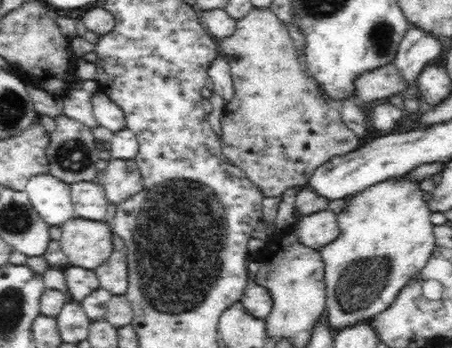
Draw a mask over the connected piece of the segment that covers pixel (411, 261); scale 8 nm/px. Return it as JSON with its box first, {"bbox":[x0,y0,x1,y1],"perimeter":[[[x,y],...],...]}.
{"bbox":[319,177,436,331],"perimeter":[[[403,177],[388,178],[352,195],[346,210],[337,214],[341,231],[338,238],[319,250],[325,268],[326,320],[334,331],[368,322],[373,316],[392,306],[398,292],[420,274],[433,253],[436,227],[430,221],[432,212],[424,201],[424,191],[420,189],[420,182]]]}

